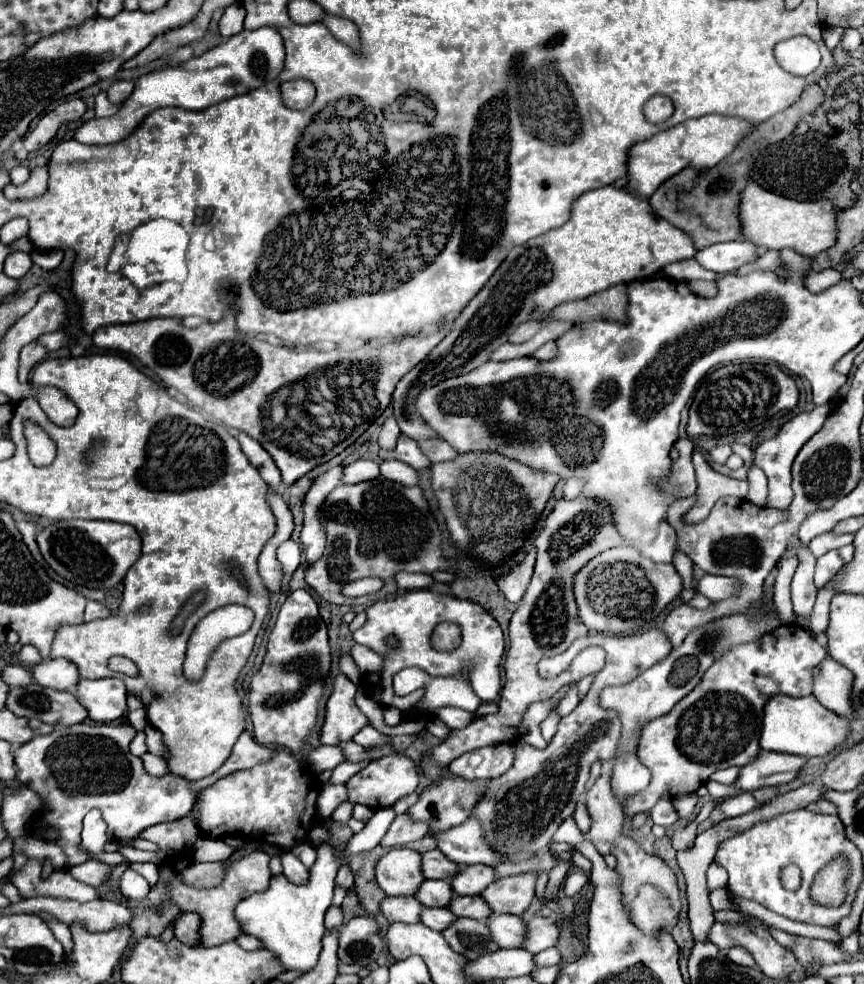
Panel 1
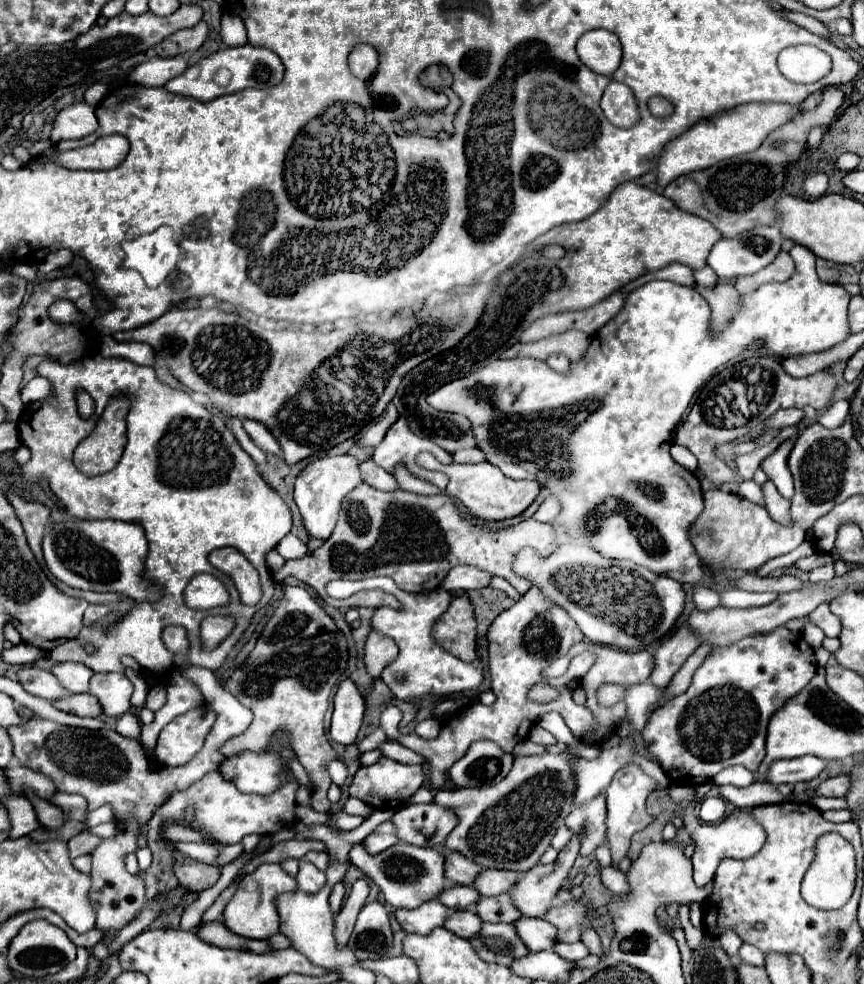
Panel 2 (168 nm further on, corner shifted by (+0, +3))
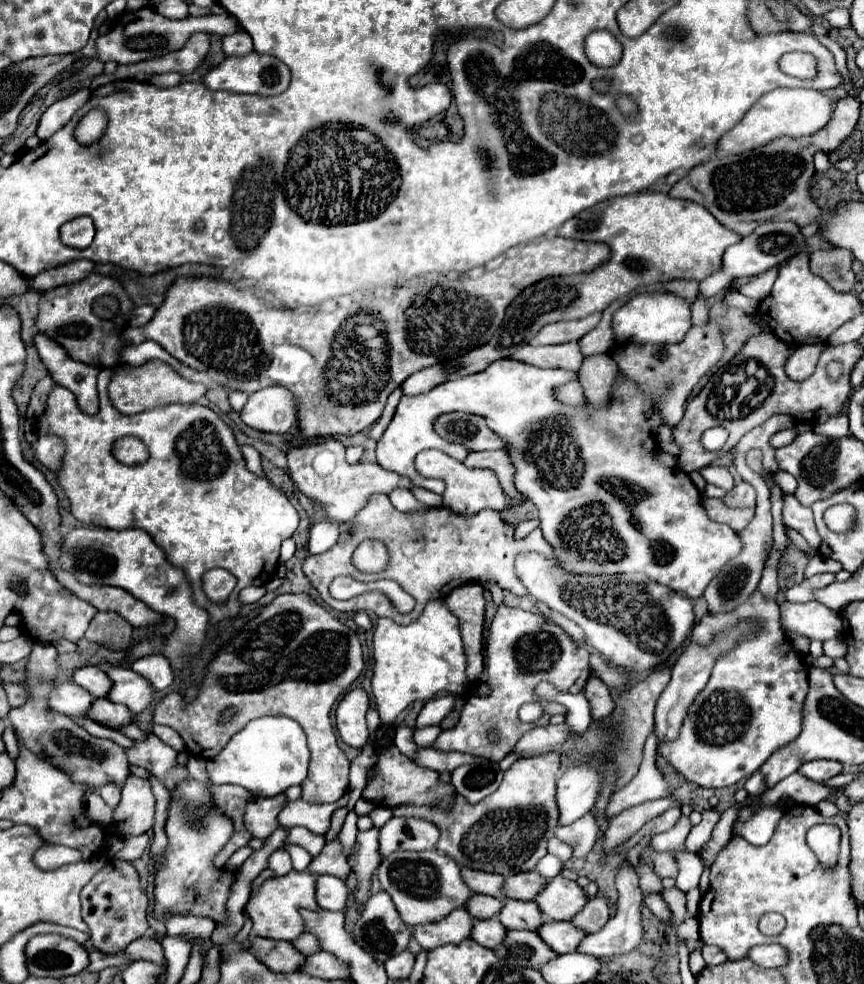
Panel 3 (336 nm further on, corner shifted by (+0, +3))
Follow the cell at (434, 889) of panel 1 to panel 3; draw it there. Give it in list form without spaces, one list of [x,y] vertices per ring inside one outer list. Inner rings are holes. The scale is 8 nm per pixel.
[[[473,895],[471,901],[467,903],[467,911],[475,917],[475,919],[491,919],[495,915],[499,915],[503,903],[497,897],[487,897],[487,895]]]

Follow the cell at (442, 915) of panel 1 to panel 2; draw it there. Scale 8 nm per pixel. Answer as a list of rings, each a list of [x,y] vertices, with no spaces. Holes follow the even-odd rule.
[[[451,911],[451,919],[447,919],[443,927],[453,931],[459,937],[469,939],[481,929],[481,923],[483,921],[473,911]]]

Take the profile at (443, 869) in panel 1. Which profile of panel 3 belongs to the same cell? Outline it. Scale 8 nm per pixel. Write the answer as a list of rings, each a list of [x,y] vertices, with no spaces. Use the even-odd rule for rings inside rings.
[[[461,869],[461,873],[463,873],[463,879],[473,893],[491,895],[497,899],[507,899],[503,895],[503,879],[505,879],[503,875],[483,873],[483,871],[473,871],[473,869]]]

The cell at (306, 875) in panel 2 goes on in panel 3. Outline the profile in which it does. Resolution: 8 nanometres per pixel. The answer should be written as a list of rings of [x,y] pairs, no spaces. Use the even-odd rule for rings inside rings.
[[[319,875],[317,877],[317,903],[321,909],[327,911],[345,911],[347,903],[347,885],[343,879],[333,875]]]

